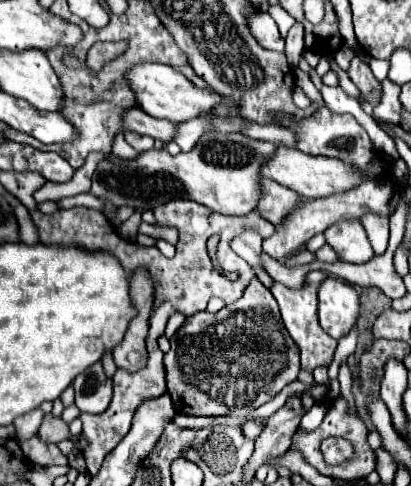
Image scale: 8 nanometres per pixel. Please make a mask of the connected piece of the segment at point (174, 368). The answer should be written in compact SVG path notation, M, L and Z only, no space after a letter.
M256 277L244 289L244 295L234 301L234 305L226 305L218 313L200 311L186 317L184 325L170 339L170 343L172 349L164 355L166 389L176 411L182 415L248 415L252 409L258 409L262 403L278 395L284 385L298 377L300 371L300 353L280 319L278 303L274 301L270 289L264 287Z

